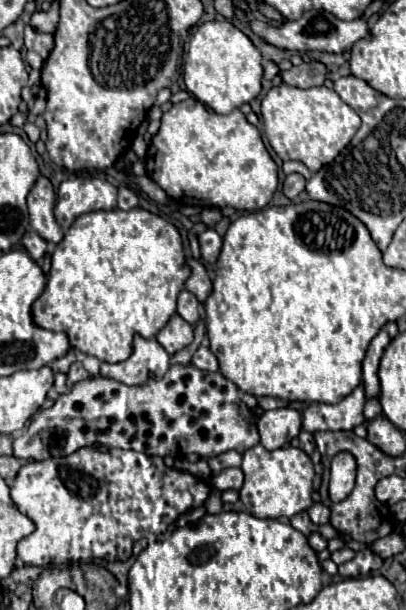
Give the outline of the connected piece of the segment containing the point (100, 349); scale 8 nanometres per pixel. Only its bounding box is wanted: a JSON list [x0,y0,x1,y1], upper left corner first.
[33,210,191,362]

